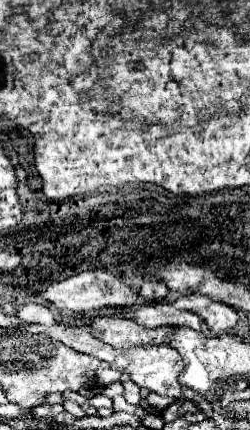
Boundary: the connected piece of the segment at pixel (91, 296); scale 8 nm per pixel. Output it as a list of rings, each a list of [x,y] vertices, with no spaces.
[[[94,269],[94,271],[82,271],[66,281],[58,281],[46,287],[38,295],[48,303],[52,303],[56,309],[68,309],[68,311],[92,311],[92,309],[104,309],[104,307],[122,307],[122,305],[136,305],[142,297],[130,289],[126,283],[122,283],[120,277],[114,273]]]

